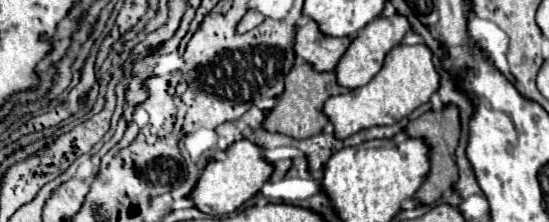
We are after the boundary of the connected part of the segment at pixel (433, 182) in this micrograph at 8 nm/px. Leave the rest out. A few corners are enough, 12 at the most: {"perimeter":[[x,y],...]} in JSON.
{"perimeter":[[460,109],[428,111],[406,127],[430,145],[430,173],[416,193],[436,203],[456,185]]}

